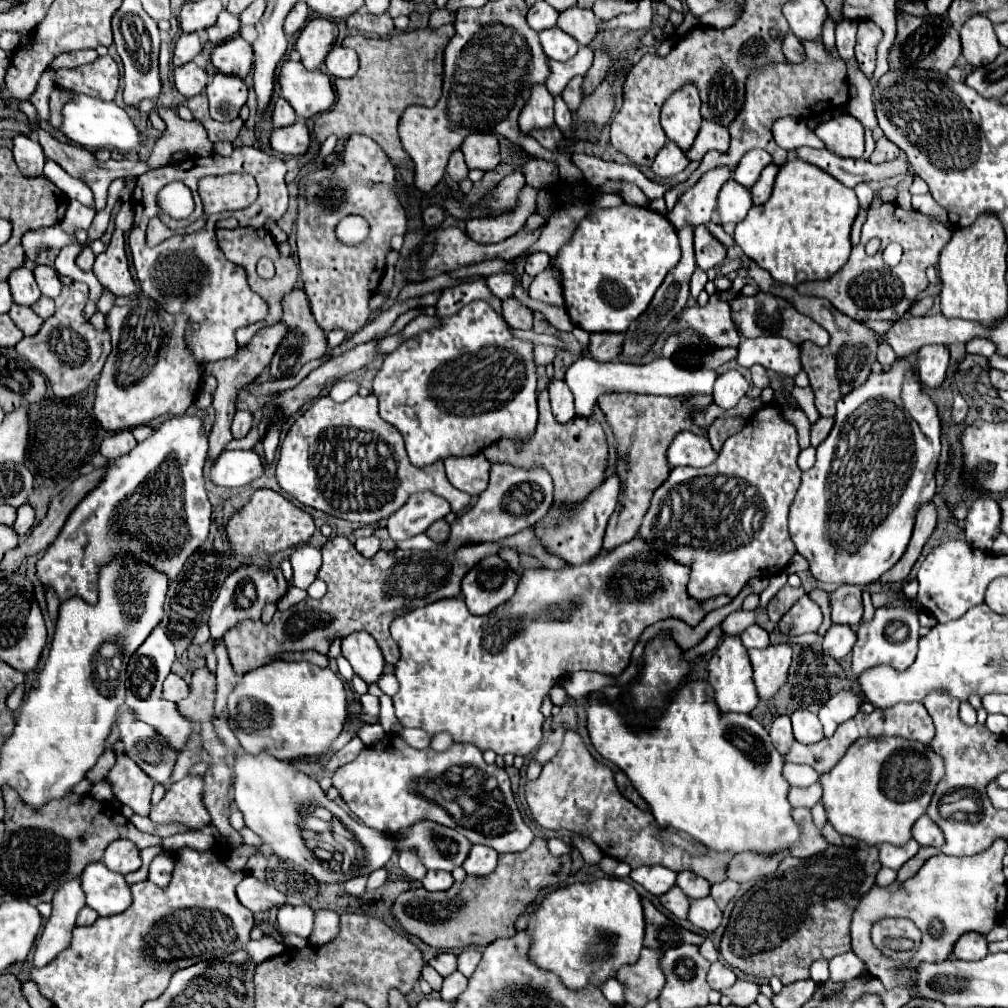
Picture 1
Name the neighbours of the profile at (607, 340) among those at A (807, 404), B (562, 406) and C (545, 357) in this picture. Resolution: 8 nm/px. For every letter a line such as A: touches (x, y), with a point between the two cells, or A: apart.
A: apart
B: apart
C: apart

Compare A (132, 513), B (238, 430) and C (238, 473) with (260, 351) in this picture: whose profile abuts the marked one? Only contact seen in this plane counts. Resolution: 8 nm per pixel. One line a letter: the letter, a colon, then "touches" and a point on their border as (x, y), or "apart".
A: touches (208, 448)
B: touches (231, 424)
C: touches (217, 456)

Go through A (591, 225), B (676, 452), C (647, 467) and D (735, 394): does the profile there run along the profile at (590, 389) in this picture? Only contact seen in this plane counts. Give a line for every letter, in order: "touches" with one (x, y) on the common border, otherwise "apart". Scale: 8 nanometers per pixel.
A: touches (583, 329)
B: apart
C: touches (642, 393)
D: touches (714, 384)

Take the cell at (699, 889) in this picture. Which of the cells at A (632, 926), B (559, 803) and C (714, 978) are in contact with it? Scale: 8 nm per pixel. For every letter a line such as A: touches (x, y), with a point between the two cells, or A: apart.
A: apart
B: touches (695, 874)
C: apart

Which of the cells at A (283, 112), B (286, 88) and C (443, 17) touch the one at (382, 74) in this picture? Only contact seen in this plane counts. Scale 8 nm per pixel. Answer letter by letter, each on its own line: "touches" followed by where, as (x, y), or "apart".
A: apart
B: touches (334, 100)
C: touches (441, 25)

